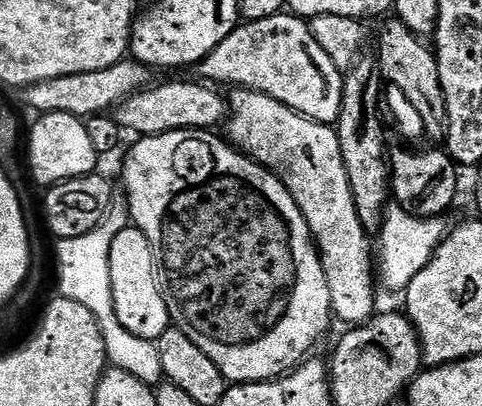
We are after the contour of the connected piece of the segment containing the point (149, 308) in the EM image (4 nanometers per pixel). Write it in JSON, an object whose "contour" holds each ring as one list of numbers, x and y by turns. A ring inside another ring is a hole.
{"contour":[[137,228,117,231,109,247,109,279,113,293,113,307,121,327,137,339,158,342,172,320,167,314,167,299,157,280,157,262,151,254,149,239]]}

